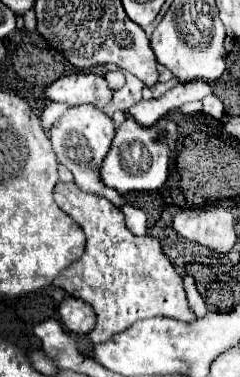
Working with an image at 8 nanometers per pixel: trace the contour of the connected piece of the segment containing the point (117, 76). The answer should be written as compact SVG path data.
M121 70L108 72L105 75L105 79L112 90L122 88L126 82L125 76Z

